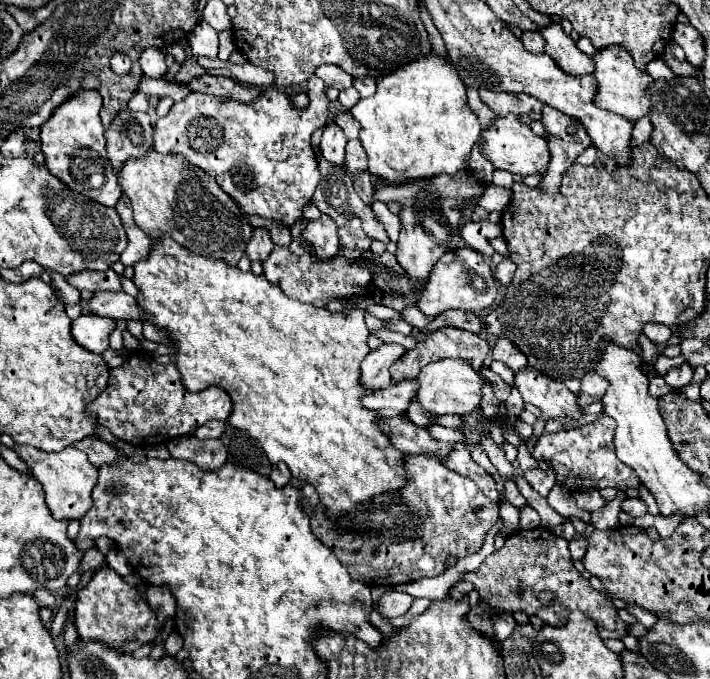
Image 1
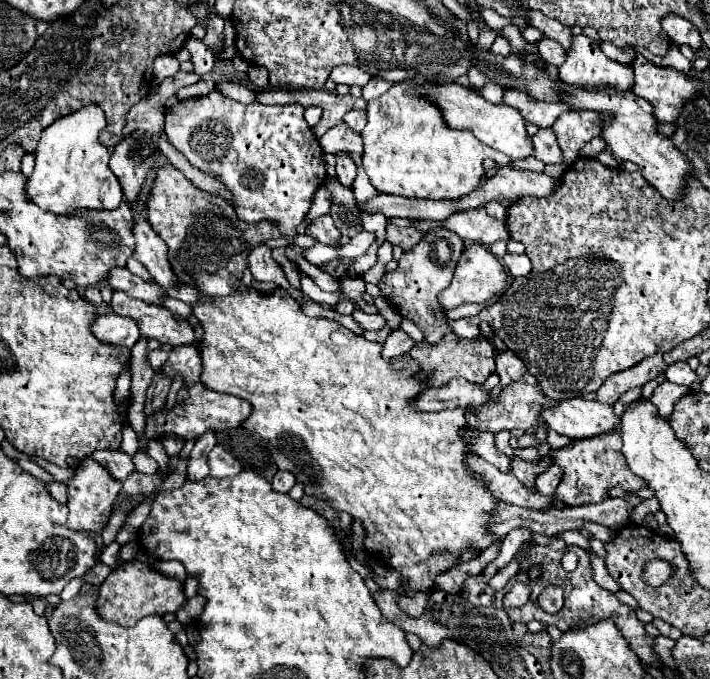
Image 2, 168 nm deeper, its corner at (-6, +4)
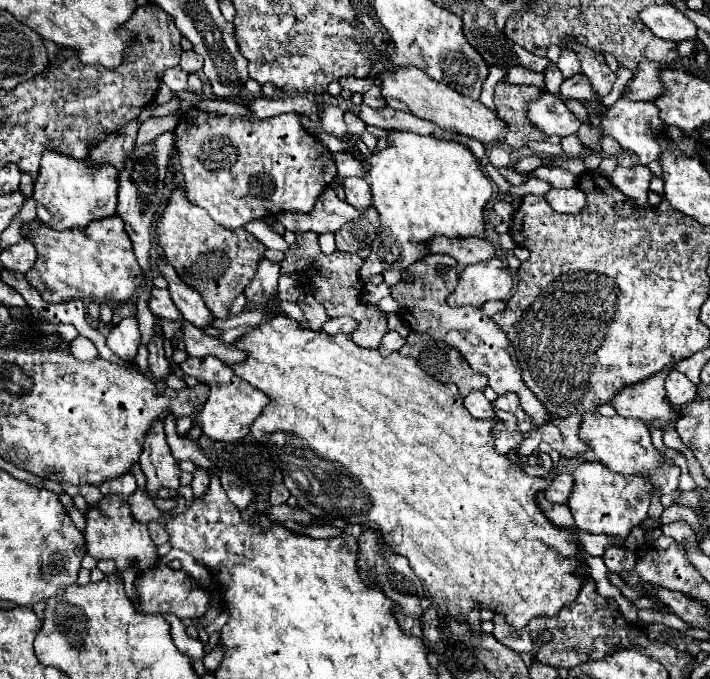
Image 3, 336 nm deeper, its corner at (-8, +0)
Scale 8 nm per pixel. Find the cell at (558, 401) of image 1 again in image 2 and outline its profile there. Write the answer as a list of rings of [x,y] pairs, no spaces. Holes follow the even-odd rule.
[[[569,398],[563,402],[557,402],[553,408],[549,408],[547,412],[543,412],[543,418],[547,422],[547,426],[563,436],[569,436],[571,440],[585,440],[585,438],[593,438],[597,434],[605,434],[605,432],[613,432],[619,428],[619,416],[613,414],[613,406],[611,404],[601,404],[597,400],[589,402],[585,398]]]

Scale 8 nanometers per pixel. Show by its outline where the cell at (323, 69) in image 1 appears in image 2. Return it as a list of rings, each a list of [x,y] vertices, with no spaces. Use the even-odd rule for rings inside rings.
[[[335,66],[331,70],[331,78],[337,82],[337,84],[347,84],[347,86],[365,86],[371,76],[367,72],[363,72],[361,68],[355,68],[355,66]]]

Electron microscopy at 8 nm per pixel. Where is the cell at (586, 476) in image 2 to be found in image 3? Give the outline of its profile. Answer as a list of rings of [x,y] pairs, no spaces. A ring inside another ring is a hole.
[[[583,462],[575,474],[573,492],[569,496],[569,510],[575,518],[575,526],[581,532],[611,534],[625,540],[629,530],[647,518],[647,508],[651,504],[653,484],[641,474],[619,474],[603,466],[601,462]]]

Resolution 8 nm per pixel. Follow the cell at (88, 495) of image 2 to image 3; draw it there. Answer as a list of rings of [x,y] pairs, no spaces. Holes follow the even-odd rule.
[[[109,494],[103,496],[99,504],[89,506],[85,512],[85,542],[87,542],[87,554],[97,558],[97,560],[105,560],[111,558],[117,562],[117,568],[125,568],[129,562],[137,560],[141,572],[145,572],[147,568],[153,568],[157,556],[157,548],[153,544],[153,540],[149,538],[147,526],[139,524],[133,520],[131,510],[127,506],[127,500],[123,500],[123,496],[117,494]]]

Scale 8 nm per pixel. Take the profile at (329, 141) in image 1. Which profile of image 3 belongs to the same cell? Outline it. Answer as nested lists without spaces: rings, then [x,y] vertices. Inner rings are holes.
[[[345,178],[343,180],[343,190],[345,190],[345,198],[349,204],[353,204],[355,208],[363,210],[367,206],[371,206],[371,188],[365,180],[361,178]]]

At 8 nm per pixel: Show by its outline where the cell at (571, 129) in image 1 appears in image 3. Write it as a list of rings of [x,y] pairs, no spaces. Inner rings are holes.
[[[617,100],[615,106],[605,108],[601,114],[599,132],[601,136],[615,138],[623,150],[631,150],[637,156],[641,156],[641,164],[649,164],[657,160],[659,146],[655,144],[655,136],[659,134],[659,128],[665,128],[663,120],[659,118],[659,110],[653,102],[629,102],[629,100]]]

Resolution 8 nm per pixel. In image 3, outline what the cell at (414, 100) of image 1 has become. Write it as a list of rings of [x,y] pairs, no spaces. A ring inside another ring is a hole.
[[[387,132],[387,148],[365,156],[371,176],[373,206],[379,210],[381,226],[371,242],[373,252],[359,268],[361,280],[371,280],[371,276],[383,270],[405,270],[425,256],[423,242],[435,234],[449,238],[485,238],[483,208],[493,194],[489,176],[467,146],[455,140],[435,138],[433,134]]]

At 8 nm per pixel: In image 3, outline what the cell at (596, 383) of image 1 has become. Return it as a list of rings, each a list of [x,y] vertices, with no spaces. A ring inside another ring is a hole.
[[[663,368],[655,376],[649,376],[647,380],[625,386],[621,392],[617,392],[611,398],[611,406],[621,416],[637,418],[637,420],[643,420],[645,424],[653,424],[657,428],[667,426],[669,422],[673,422],[677,418],[665,400],[663,382],[669,372],[671,372],[671,368]]]

